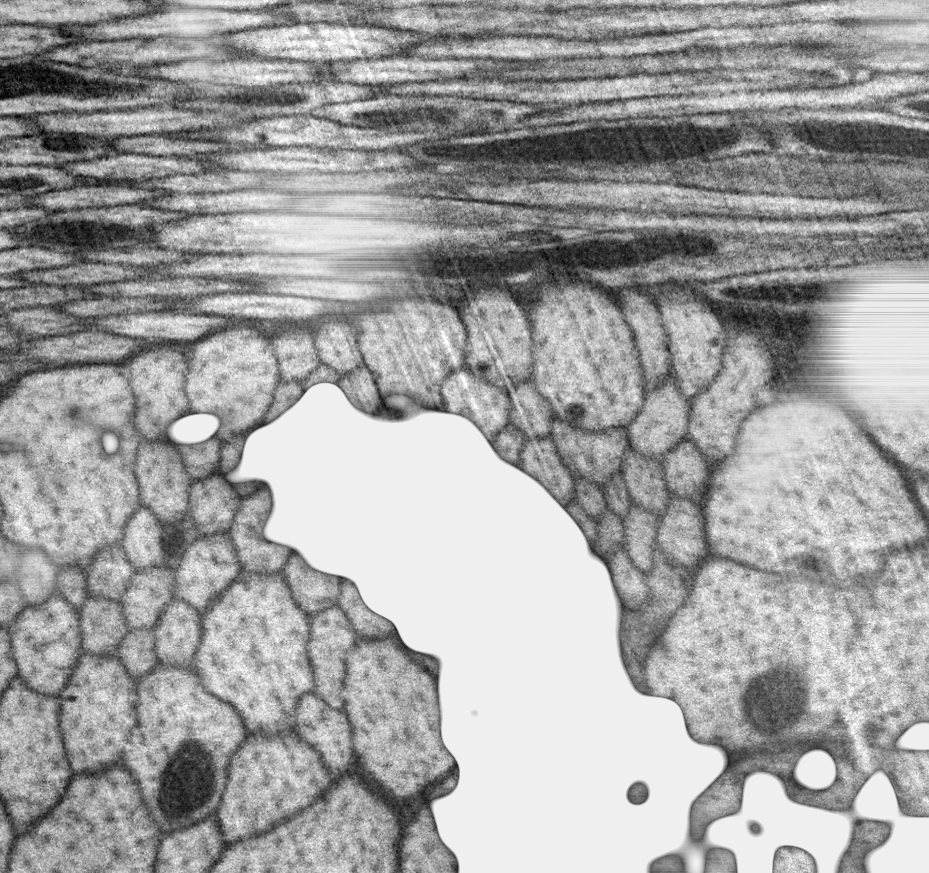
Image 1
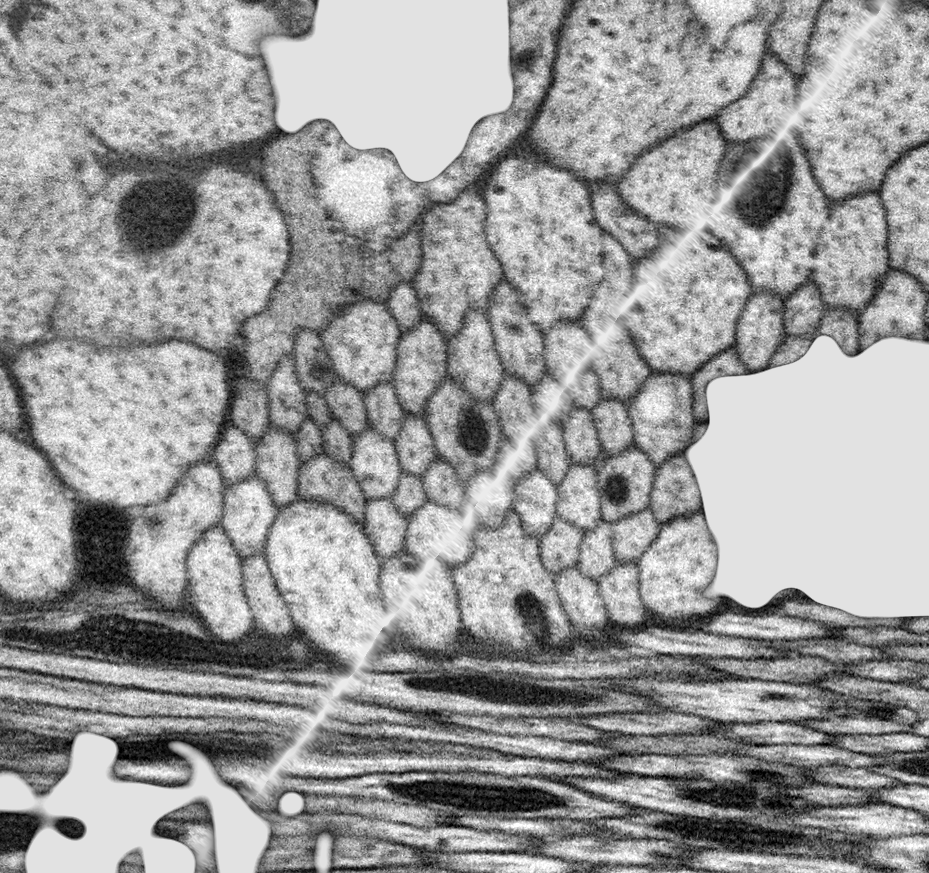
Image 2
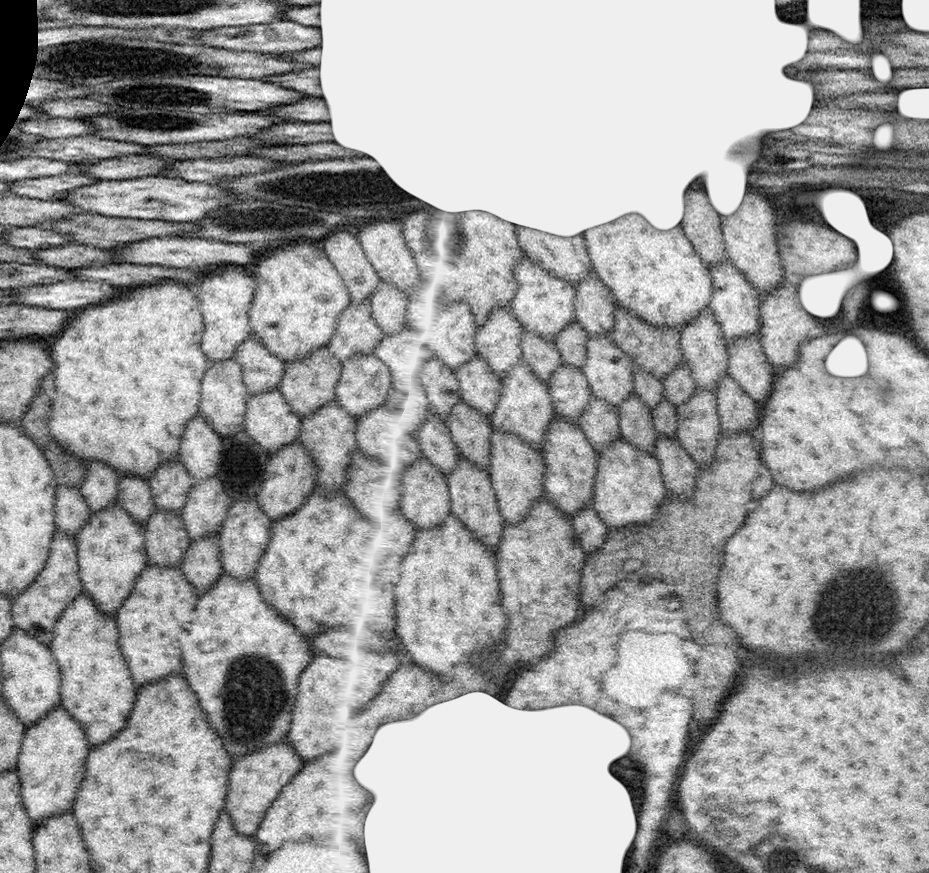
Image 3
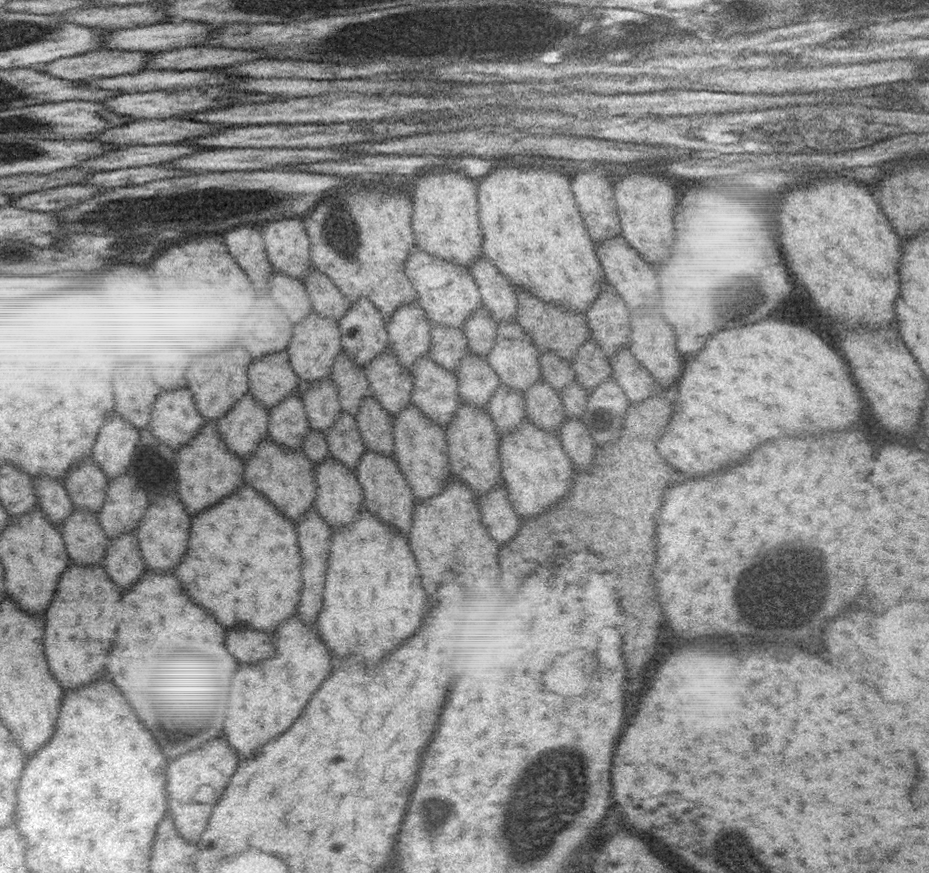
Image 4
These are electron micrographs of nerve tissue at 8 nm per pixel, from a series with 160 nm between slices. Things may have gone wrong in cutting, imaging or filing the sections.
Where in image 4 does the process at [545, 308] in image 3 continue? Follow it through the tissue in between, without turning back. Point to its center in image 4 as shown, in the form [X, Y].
[448, 294]

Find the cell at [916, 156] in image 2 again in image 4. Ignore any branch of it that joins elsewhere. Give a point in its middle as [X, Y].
[11, 661]

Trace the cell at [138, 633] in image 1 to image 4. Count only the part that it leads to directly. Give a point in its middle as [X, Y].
[124, 563]

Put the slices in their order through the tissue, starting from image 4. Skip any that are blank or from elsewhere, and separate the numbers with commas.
4, 3, 2, 1

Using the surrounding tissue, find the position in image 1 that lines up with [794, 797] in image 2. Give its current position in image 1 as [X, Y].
[106, 140]

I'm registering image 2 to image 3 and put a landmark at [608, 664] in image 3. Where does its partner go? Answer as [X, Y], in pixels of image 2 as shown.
[396, 200]

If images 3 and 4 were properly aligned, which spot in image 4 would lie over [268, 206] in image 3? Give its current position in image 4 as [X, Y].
[168, 228]

